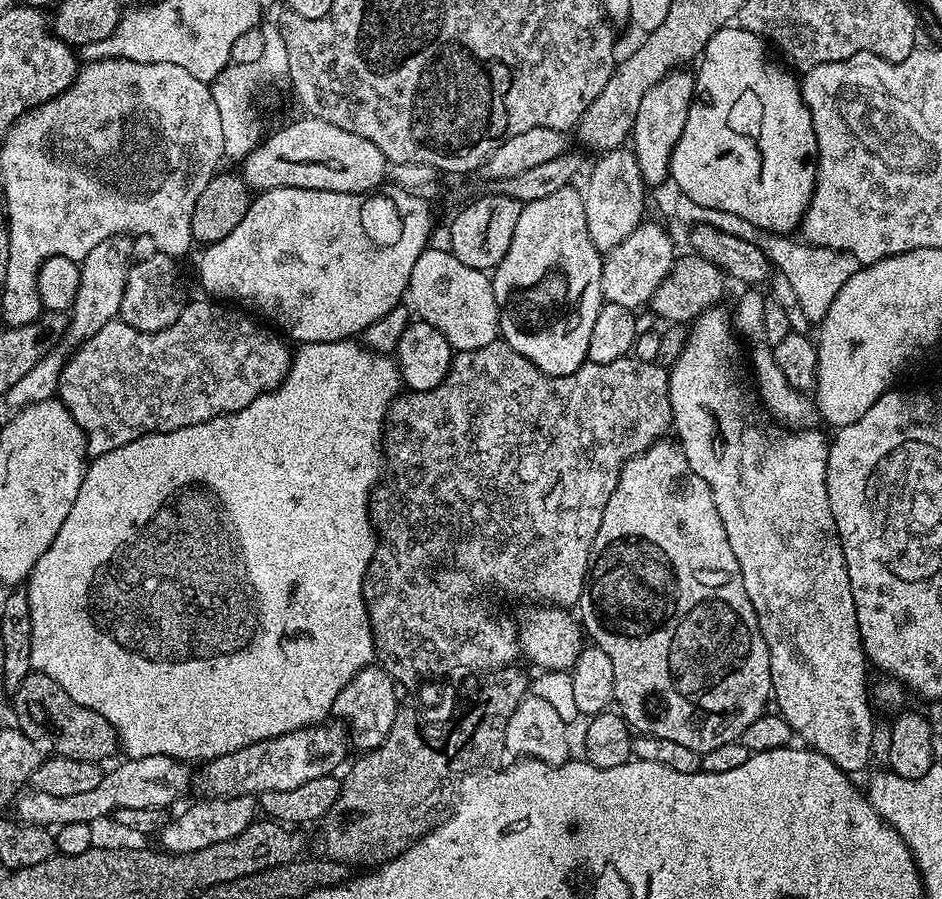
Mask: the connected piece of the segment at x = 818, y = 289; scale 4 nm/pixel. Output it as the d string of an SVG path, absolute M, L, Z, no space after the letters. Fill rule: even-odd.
M764 234L761 237L758 240L761 250L768 255L769 261L779 272L786 274L790 286L794 286L794 295L797 296L809 322L819 322L826 318L826 310L830 310L830 302L834 302L834 298L838 298L838 290L842 290L844 283L861 268L860 263L849 252L839 252L833 248L817 248L804 242L795 244L794 241L788 240L792 238L784 234Z

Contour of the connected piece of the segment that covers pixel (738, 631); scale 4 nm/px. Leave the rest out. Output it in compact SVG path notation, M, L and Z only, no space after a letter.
M671 439L657 440L645 452L630 458L622 466L618 486L614 486L614 494L610 494L610 502L606 502L602 526L598 526L598 534L594 538L590 571L584 585L584 595L580 597L578 605L578 619L587 639L589 636L592 639L589 641L595 647L606 650L610 663L614 666L615 707L629 728L637 733L678 742L679 745L688 746L690 750L703 754L710 750L718 750L718 746L726 746L726 742L739 740L746 726L754 722L754 718L765 715L767 708L764 707L773 699L770 650L766 646L766 638L762 638L754 606L746 594L738 558L734 558L734 550L730 550L726 526L722 526L722 518L718 518L714 494L710 494L710 486L706 486L706 482L698 478L694 470L690 470L686 454L681 450L679 443Z

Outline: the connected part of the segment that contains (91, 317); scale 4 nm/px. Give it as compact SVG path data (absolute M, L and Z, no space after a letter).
M131 235L111 236L100 242L98 246L94 246L90 254L86 254L86 258L80 264L78 294L70 309L68 329L65 330L64 336L54 348L5 393L2 403L6 407L12 408L11 410L19 410L43 400L53 399L60 387L60 375L69 356L76 349L81 348L87 340L94 338L94 334L98 334L102 326L106 326L110 321L119 317L126 282L134 263L132 243L134 240Z

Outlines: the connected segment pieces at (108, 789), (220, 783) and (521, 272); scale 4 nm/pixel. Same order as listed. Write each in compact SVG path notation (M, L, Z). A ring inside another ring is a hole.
M150 755L142 759L130 758L116 770L109 769L98 786L87 793L72 794L67 798L44 794L36 789L21 793L14 802L15 815L28 824L44 827L61 826L68 823L97 823L106 816L111 817L118 809L158 809L172 805L182 797L190 786L191 768L185 761L164 755Z
M321 722L299 728L269 740L259 740L237 752L209 760L203 765L204 777L200 788L205 797L259 797L274 790L294 790L302 782L314 782L314 778L333 775L336 767L348 756L350 736L340 722Z
M569 186L562 190L554 190L554 194L548 195L547 198L538 198L534 202L521 207L518 214L518 226L514 226L514 238L510 238L510 250L506 250L502 262L497 264L491 273L494 298L500 307L499 335L502 337L503 343L509 344L514 350L518 350L518 354L522 354L527 360L534 362L534 366L538 366L540 370L551 376L574 374L574 370L578 370L588 360L590 334L594 330L594 322L598 322L600 306L604 300L604 292L600 289L604 261L601 252L594 246L594 242L590 238L590 230L586 226L586 206L584 205L583 195L577 189L575 192L574 189L575 187Z

